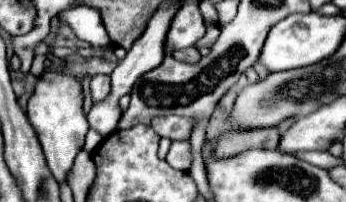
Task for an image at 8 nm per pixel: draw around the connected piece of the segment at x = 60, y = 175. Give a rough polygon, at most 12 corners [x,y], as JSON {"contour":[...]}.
{"contour":[[45,70],[27,116],[57,182],[89,124],[81,80]]}

